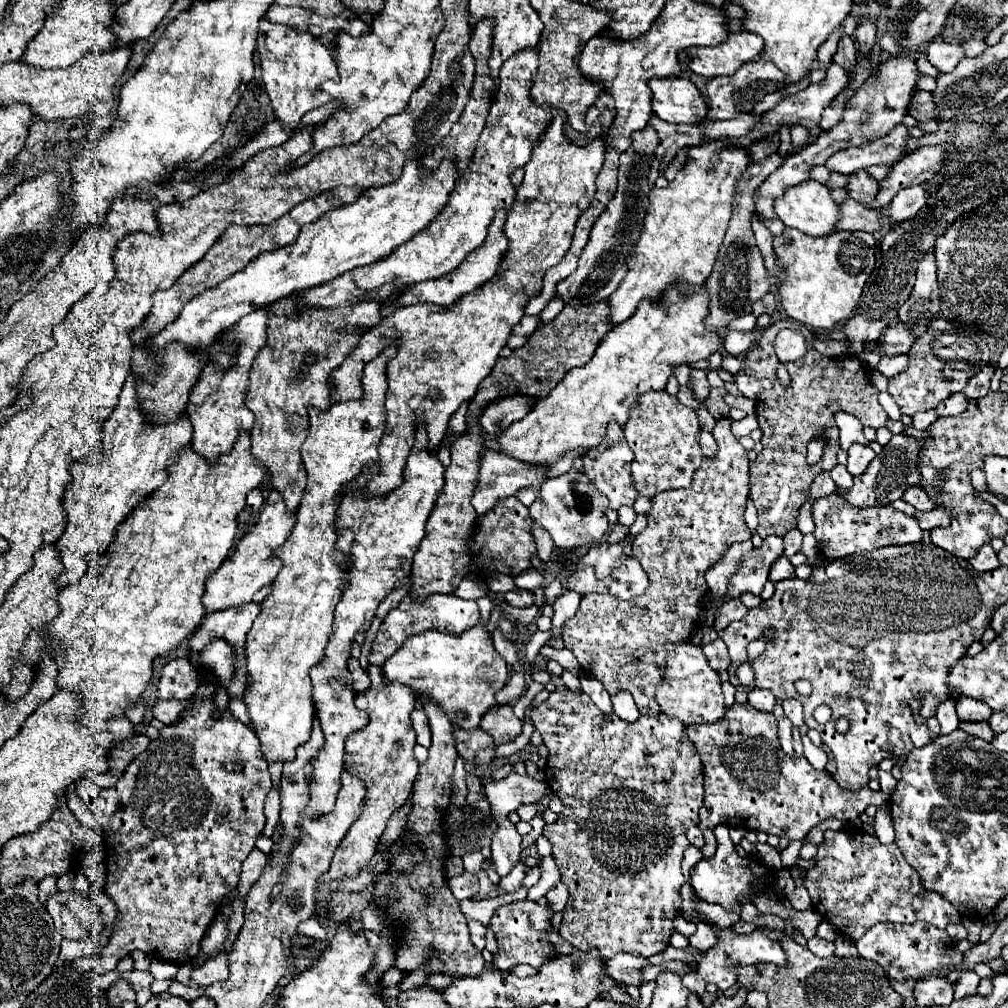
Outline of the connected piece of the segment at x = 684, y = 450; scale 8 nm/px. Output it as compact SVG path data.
M655 391L639 397L639 405L631 409L631 417L625 425L625 439L635 453L631 475L641 495L653 497L667 489L691 485L695 471L705 459L699 449L699 433L701 427L695 411L681 405L675 395L669 395L667 391Z

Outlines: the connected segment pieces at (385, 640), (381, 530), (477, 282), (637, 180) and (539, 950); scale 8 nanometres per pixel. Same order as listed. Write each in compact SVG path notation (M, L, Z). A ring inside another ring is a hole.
M449 593L447 597L439 595L439 597L431 597L431 601L423 601L423 605L415 605L415 601L411 601L411 597L405 597L399 603L399 607L393 609L383 619L379 635L371 647L369 663L383 665L403 645L403 641L407 641L407 637L411 637L415 633L423 633L427 629L439 629L443 633L463 633L477 621L479 621L479 607L475 601L465 601L465 599L459 599L457 595Z
M423 423L415 427L415 445L407 459L403 471L403 483L389 495L367 497L363 493L347 493L339 505L339 549L351 553L351 573L349 587L343 591L341 601L335 607L333 631L325 647L325 659L313 669L313 701L325 735L325 745L315 757L313 779L311 779L311 801L305 817L319 817L333 809L335 795L341 789L341 771L345 755L345 739L355 729L363 729L369 721L367 711L359 711L353 705L355 689L349 677L347 659L351 651L351 641L357 631L367 631L371 619L375 617L377 605L395 589L397 583L405 581L411 573L413 555L419 543L427 535L425 525L437 503L437 497L445 485L445 467L437 453L429 447L427 429Z
M497 209L497 215L493 219L493 223L489 225L489 231L487 231L487 239L483 241L483 245L479 245L477 249L473 249L465 261L455 269L451 271L447 277L441 277L437 281L425 281L423 285L413 285L411 289L407 289L405 293L401 293L393 303L389 305L381 305L381 315L387 317L391 315L395 309L397 309L397 303L399 305L411 305L411 303L433 303L433 305L439 305L439 307L451 307L459 297L467 295L467 293L473 293L475 289L479 289L483 283L487 283L491 277L495 277L495 273L499 271L501 267L501 261L505 257L505 251L507 251L507 237L503 235L503 225L507 221L507 215L509 215L509 209Z
M647 125L645 131L635 131L633 143L629 149L621 153L621 165L619 165L619 181L617 181L617 191L613 199L609 201L607 209L599 215L595 221L589 241L585 249L581 251L579 265L577 269L565 277L563 281L557 283L557 293L565 299L565 303L571 305L587 305L595 301L607 301L607 297L619 287L619 281L627 275L627 259L631 257L639 235L643 231L647 207L649 207L649 171L651 171L651 161L655 159L655 149L659 147L659 137L657 131Z
M513 901L495 911L491 919L491 927L497 941L497 953L493 955L493 967L499 971L511 971L519 963L527 963L533 969L539 969L549 959L547 933L551 929L553 911L549 907L541 907L535 901Z

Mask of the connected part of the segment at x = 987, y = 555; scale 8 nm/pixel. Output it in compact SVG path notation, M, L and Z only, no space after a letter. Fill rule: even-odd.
M983 545L983 549L977 551L975 557L969 559L971 567L979 573L985 573L985 571L993 571L999 567L999 559L997 559L997 553L993 551L991 545Z

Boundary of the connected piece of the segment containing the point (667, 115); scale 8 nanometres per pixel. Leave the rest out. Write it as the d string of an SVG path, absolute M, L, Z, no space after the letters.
M683 77L651 79L653 113L669 123L703 123L707 119L705 95Z

